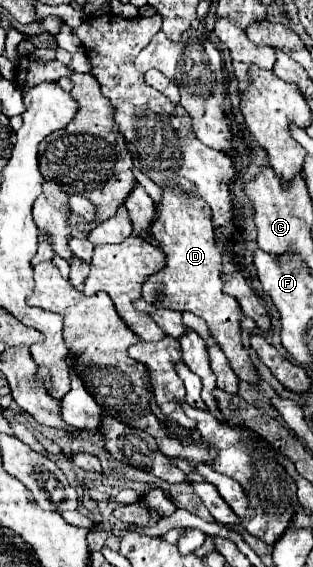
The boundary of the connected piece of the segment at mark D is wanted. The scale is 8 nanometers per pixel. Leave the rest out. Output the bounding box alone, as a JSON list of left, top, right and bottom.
[142,188,260,386]

